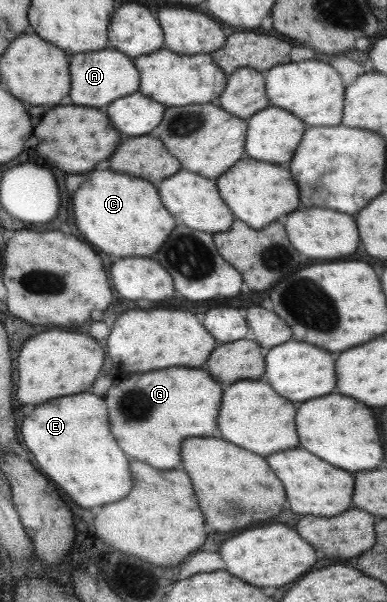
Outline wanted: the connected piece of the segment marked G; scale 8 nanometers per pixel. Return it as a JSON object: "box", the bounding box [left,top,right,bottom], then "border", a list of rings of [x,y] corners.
{"box":[104,368,222,470],"border":[[[166,368],[116,380],[104,394],[110,432],[124,454],[158,470],[182,468],[180,444],[188,436],[214,436],[222,390],[198,368]]]}

